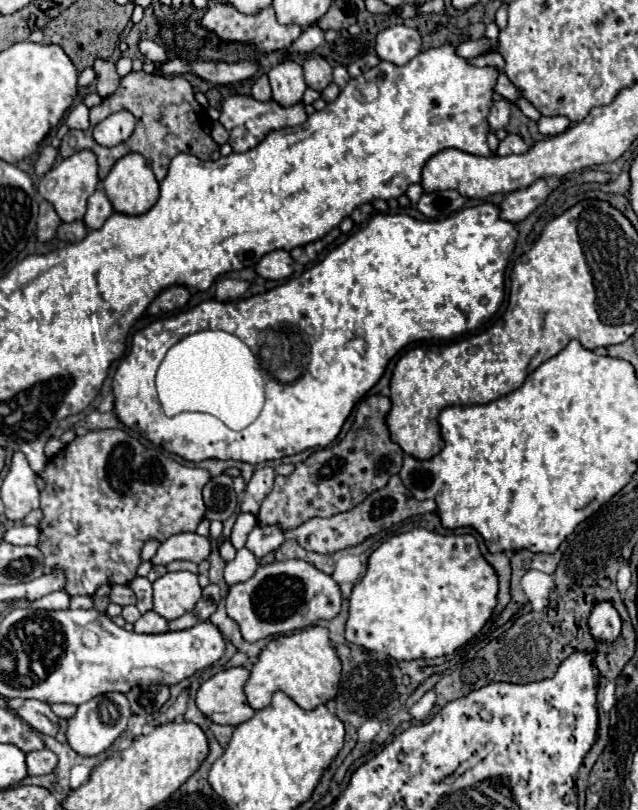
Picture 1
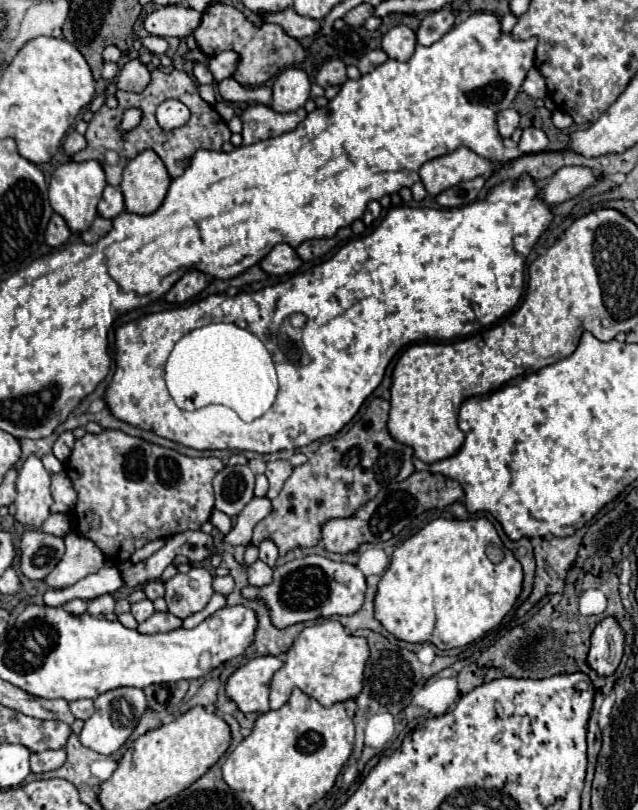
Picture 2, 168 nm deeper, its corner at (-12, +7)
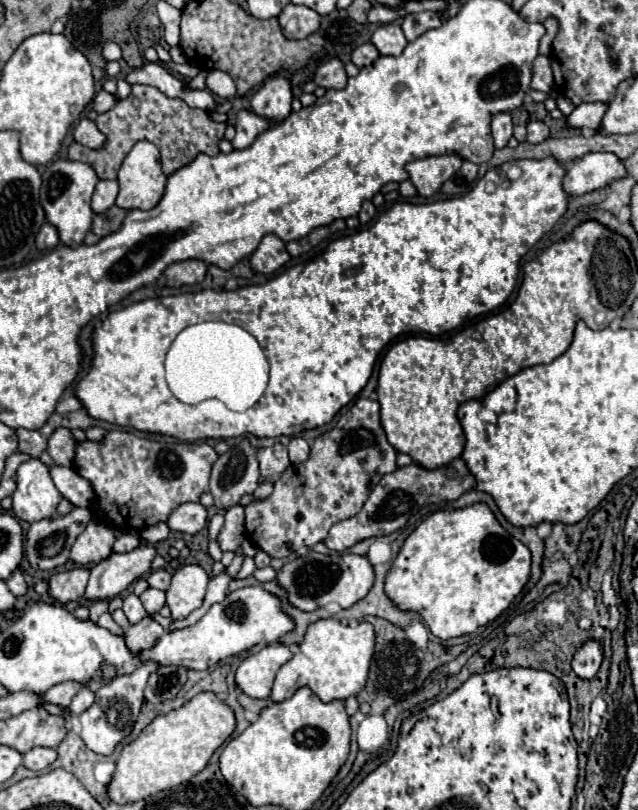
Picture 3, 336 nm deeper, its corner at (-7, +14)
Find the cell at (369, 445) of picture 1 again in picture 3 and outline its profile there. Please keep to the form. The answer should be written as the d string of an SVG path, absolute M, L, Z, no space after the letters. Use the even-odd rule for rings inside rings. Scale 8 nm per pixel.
M358 398L330 432L314 440L306 462L286 468L266 500L246 506L248 540L272 558L284 558L300 546L310 548L322 542L332 524L352 518L362 510L372 486L384 474L398 468L396 456L398 452L388 442L380 424L380 404L370 398Z

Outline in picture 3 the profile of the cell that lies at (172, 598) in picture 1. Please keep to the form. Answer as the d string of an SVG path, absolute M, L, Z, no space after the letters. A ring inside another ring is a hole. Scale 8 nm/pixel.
M198 564L180 566L172 574L170 588L166 590L166 604L172 612L174 620L186 618L192 610L200 608L206 588L208 588L208 574Z

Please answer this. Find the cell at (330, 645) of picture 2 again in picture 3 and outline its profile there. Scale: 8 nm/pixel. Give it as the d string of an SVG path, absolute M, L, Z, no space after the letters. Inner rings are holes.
M336 618L316 620L308 626L306 636L298 644L294 656L278 670L270 700L282 702L302 686L308 686L322 702L346 700L348 696L356 696L366 686L372 654L374 628L370 622L348 626Z

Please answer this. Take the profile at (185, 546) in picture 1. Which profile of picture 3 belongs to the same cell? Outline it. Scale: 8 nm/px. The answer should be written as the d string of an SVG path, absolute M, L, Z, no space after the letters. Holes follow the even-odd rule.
M138 546L128 554L112 552L106 560L92 566L84 596L88 600L112 600L134 580L150 572L156 554L154 546Z

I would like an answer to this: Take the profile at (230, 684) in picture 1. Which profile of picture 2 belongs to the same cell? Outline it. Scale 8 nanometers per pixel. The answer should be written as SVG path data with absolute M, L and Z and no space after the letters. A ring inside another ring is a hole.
M267 655L255 657L247 665L239 667L227 681L227 695L243 713L269 711L269 683L277 669L281 669L283 657Z

